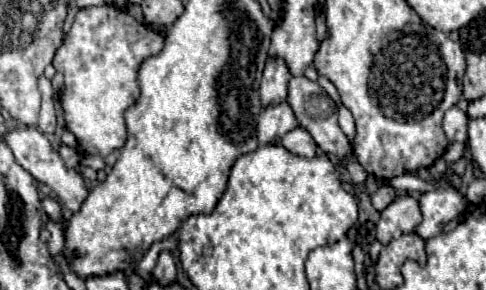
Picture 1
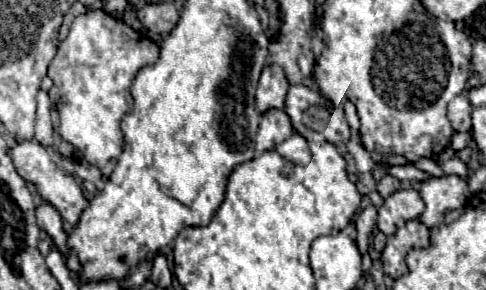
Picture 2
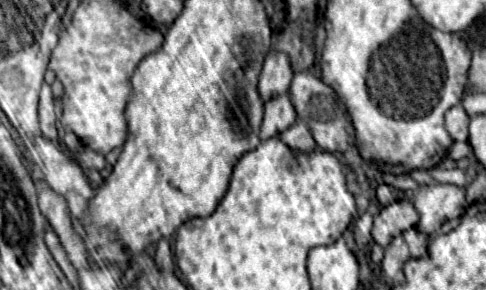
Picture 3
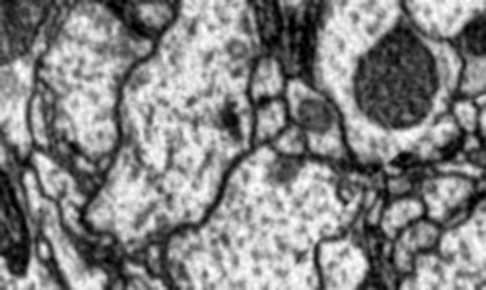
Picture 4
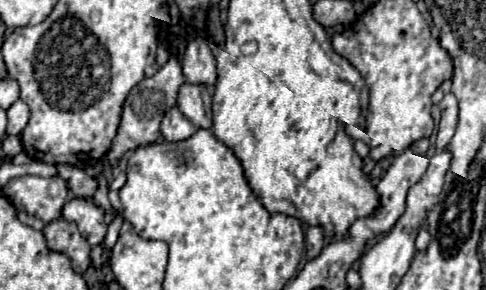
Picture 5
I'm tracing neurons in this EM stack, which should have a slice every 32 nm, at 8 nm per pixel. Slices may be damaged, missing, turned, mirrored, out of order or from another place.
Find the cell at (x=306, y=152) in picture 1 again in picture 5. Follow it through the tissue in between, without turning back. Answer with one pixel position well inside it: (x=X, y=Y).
(x=175, y=128)

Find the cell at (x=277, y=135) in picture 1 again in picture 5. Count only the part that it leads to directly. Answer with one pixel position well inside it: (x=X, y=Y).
(x=193, y=100)

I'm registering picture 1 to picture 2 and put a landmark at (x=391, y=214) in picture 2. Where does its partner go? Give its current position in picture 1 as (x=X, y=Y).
(x=388, y=224)

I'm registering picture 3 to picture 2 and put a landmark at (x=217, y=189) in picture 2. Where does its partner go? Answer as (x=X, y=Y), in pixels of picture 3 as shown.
(x=220, y=179)

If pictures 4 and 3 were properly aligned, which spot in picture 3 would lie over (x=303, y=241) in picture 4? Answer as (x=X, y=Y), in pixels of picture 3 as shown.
(x=312, y=234)

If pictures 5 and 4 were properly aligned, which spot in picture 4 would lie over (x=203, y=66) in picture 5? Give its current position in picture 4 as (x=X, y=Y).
(x=263, y=78)

